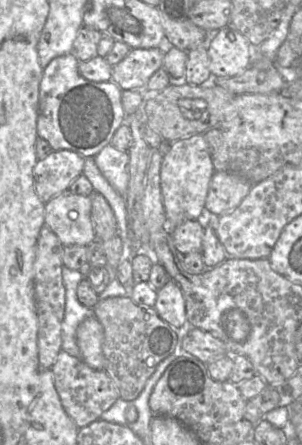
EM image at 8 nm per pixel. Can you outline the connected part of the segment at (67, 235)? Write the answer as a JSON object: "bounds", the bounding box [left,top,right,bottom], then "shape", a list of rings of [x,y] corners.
{"bounds":[45,190,96,247],"shape":[[[66,190],[45,203],[47,226],[64,247],[88,246],[96,240],[91,219],[91,197]]]}

